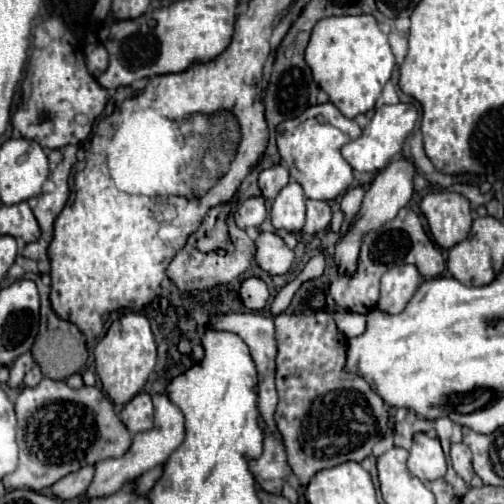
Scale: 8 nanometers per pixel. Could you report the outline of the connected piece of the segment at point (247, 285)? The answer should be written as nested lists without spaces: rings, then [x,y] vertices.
[[[248,278],[242,282],[240,286],[240,294],[242,294],[242,300],[248,308],[252,310],[262,310],[266,300],[268,300],[268,286],[264,280],[258,280],[258,278]]]

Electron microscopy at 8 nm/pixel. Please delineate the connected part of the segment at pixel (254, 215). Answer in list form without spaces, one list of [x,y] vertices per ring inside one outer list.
[[[248,198],[240,204],[240,208],[236,210],[236,224],[240,228],[258,228],[264,218],[266,218],[266,206],[264,206],[264,198]]]

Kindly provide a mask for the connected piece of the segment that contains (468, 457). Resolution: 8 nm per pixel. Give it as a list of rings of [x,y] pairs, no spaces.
[[[458,442],[450,446],[450,460],[454,470],[458,472],[458,476],[464,478],[464,482],[470,484],[470,480],[474,478],[474,470],[472,470],[472,452],[466,444]]]

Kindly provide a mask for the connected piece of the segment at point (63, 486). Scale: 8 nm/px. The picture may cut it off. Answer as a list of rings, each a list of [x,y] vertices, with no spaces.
[[[82,466],[82,470],[58,480],[52,486],[52,494],[60,500],[74,500],[86,492],[92,478],[94,478],[94,466]]]

